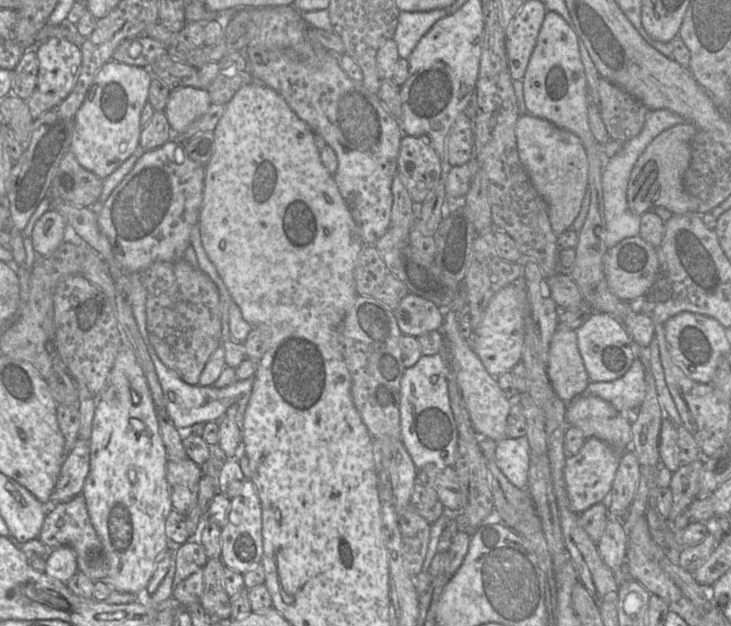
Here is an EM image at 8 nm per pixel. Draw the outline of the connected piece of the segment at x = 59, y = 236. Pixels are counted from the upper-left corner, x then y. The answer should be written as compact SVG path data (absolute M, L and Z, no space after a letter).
M54 209L46 211L35 223L32 235L33 249L40 255L50 255L63 241L68 227L66 220Z

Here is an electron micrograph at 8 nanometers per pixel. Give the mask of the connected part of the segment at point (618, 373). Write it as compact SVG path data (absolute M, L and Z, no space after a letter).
M595 312L575 331L578 349L591 382L614 381L622 377L636 359L634 341L622 322L609 314Z

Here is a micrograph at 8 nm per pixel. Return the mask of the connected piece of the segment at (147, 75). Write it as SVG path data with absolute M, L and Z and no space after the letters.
M109 61L94 77L78 109L72 132L70 151L77 162L100 179L107 178L139 147L140 116L148 102L152 74L148 68Z

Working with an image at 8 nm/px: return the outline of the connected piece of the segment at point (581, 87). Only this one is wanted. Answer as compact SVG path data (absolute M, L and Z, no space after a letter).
M547 11L522 82L527 113L547 120L557 127L577 135L586 149L598 142L595 140L589 127L587 109L588 86L577 40L578 34L575 28L571 28L558 13Z

